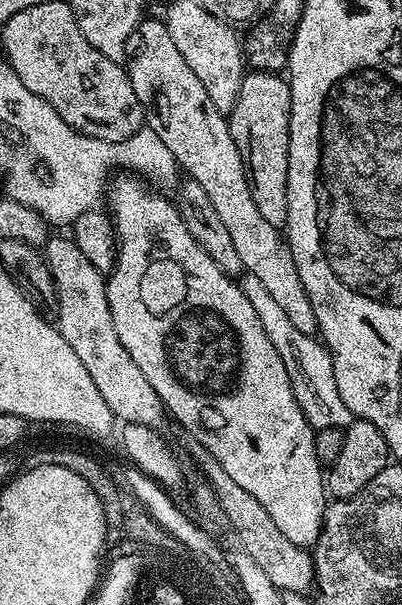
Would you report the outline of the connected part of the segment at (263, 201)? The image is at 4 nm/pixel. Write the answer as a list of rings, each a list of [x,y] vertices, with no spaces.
[[[250,71],[242,78],[240,95],[228,115],[232,139],[236,139],[236,151],[244,163],[244,175],[248,179],[248,191],[252,191],[252,203],[260,215],[281,230],[288,219],[288,147],[290,146],[290,83],[285,76],[274,71]]]

